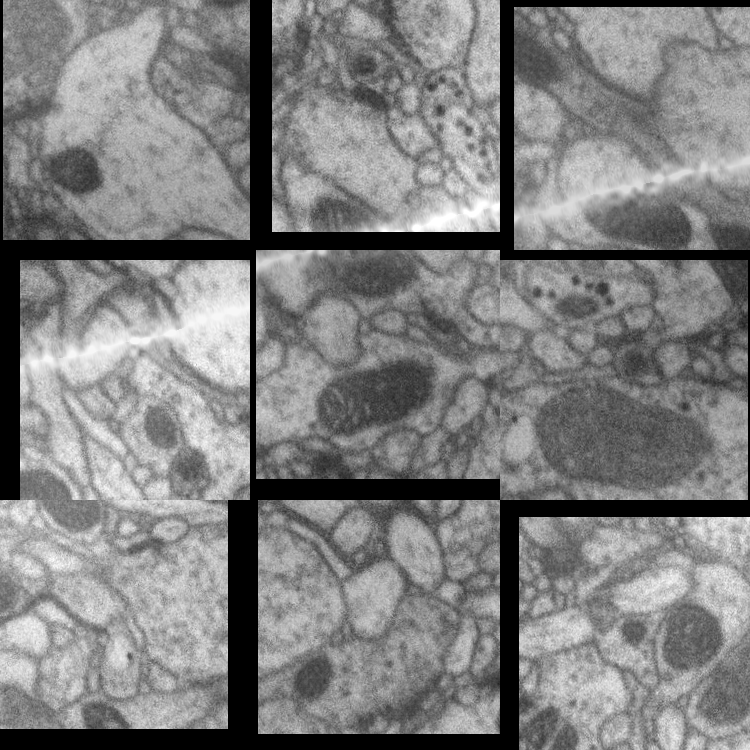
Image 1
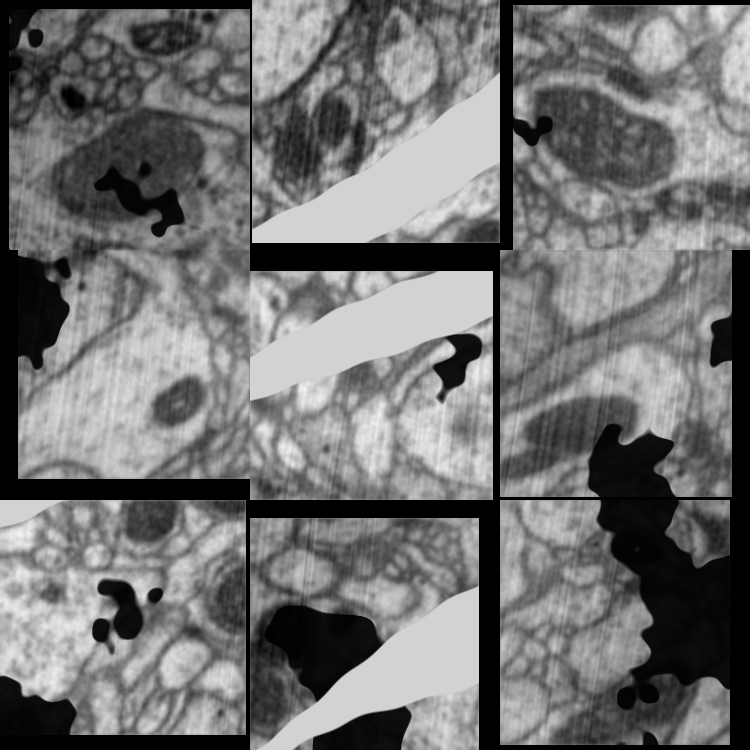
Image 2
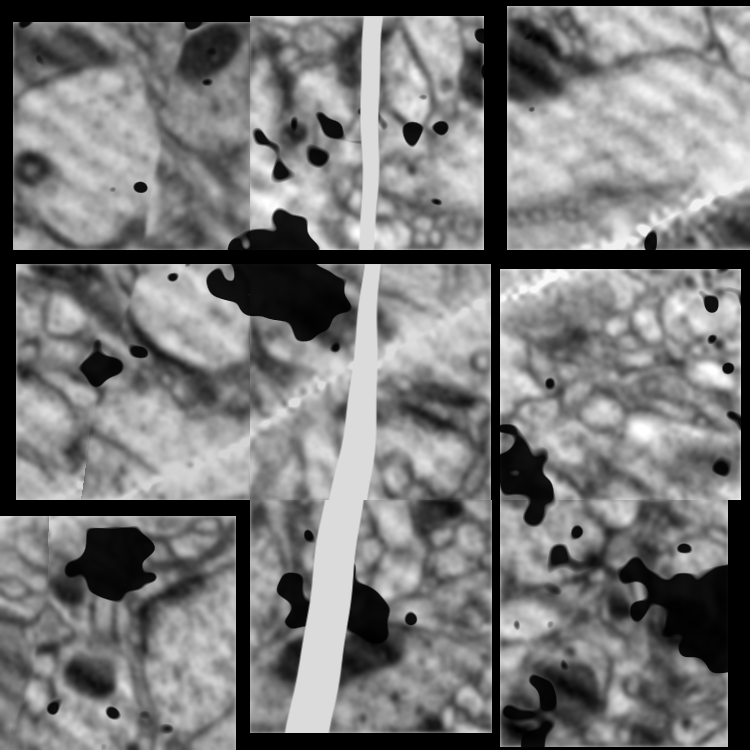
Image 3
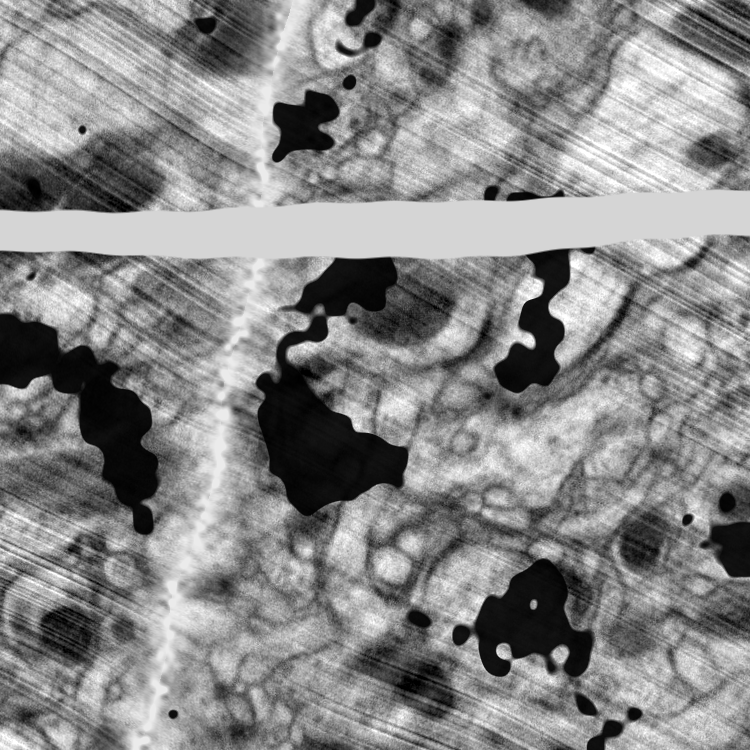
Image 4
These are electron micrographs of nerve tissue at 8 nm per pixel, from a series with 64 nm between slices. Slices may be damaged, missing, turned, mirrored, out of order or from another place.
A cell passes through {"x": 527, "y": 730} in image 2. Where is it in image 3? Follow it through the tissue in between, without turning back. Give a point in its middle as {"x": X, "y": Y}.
{"x": 412, "y": 277}

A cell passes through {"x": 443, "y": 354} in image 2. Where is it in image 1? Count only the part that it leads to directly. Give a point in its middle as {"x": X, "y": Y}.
{"x": 114, "y": 486}

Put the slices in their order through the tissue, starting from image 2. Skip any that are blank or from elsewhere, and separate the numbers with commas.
2, 1, 4, 3

